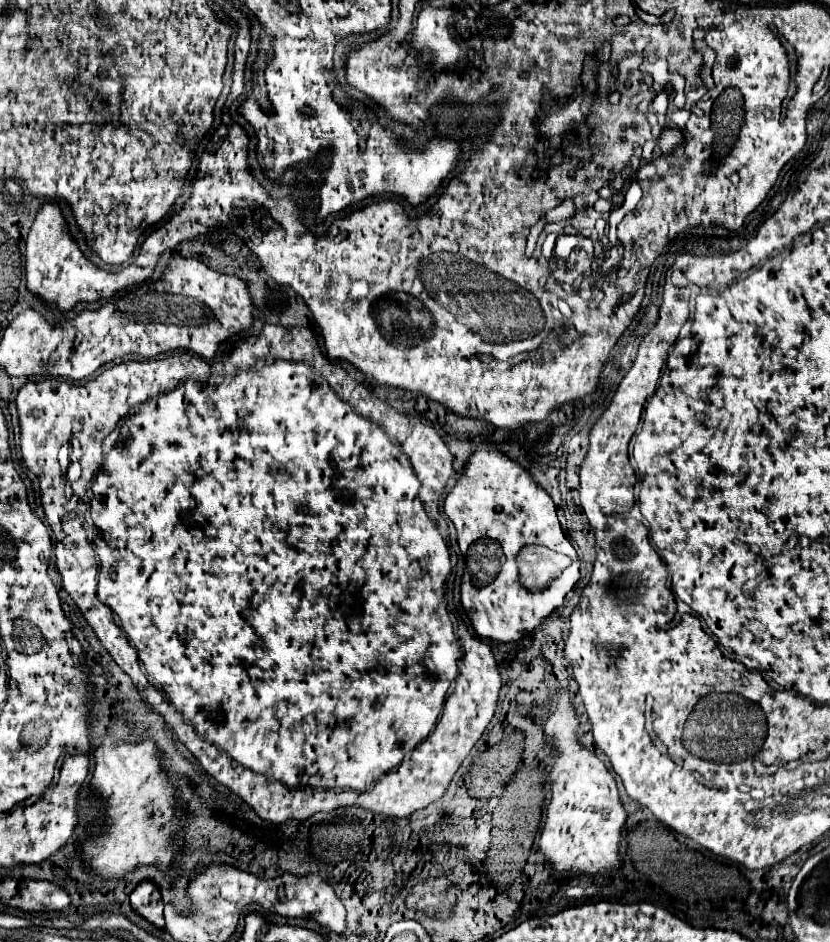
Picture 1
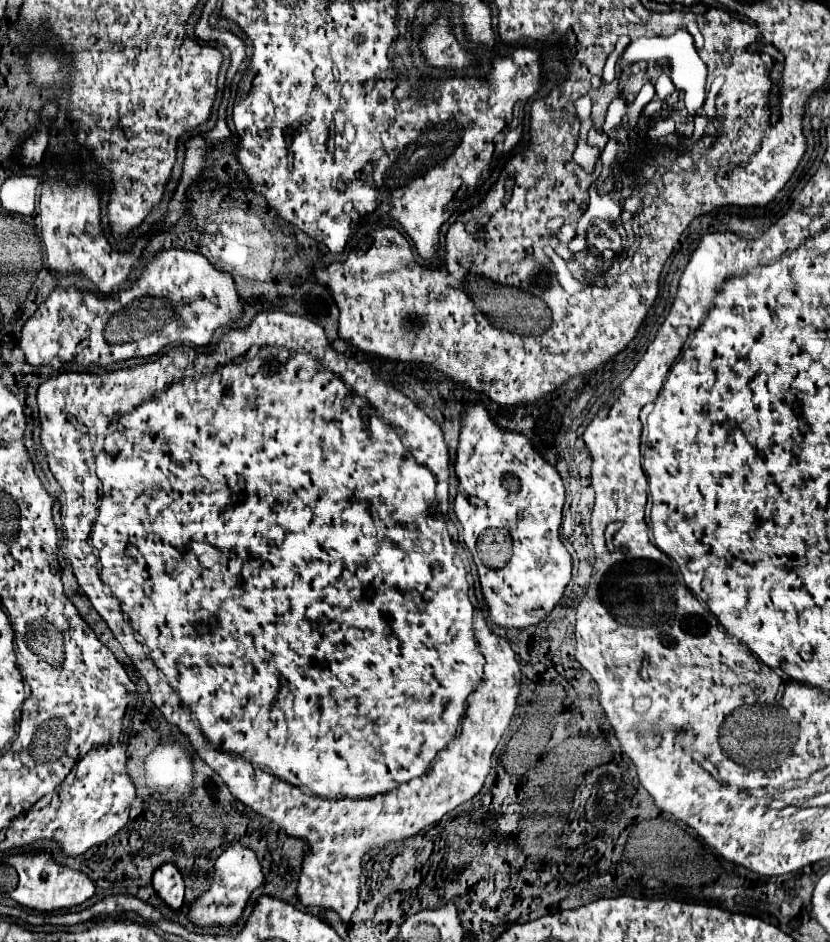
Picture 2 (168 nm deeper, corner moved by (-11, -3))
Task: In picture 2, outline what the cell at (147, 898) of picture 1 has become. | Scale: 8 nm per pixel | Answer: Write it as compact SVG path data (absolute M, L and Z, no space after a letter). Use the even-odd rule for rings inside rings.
M162 864L156 872L154 872L154 880L152 880L158 896L174 910L178 910L184 902L184 878L180 874L180 870L174 864Z

